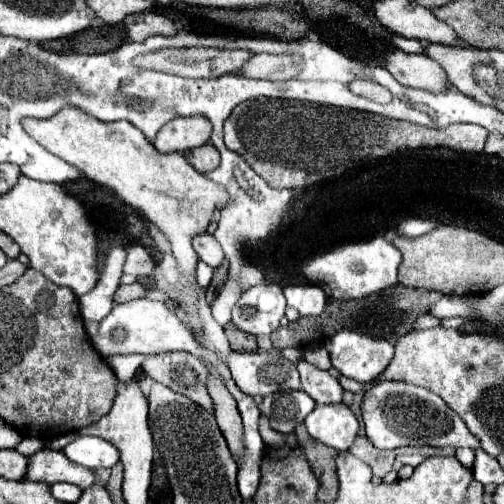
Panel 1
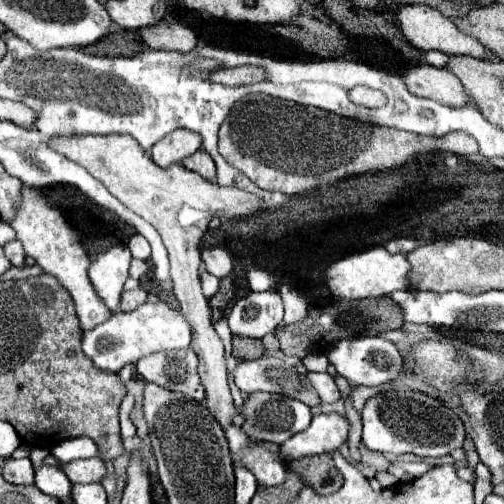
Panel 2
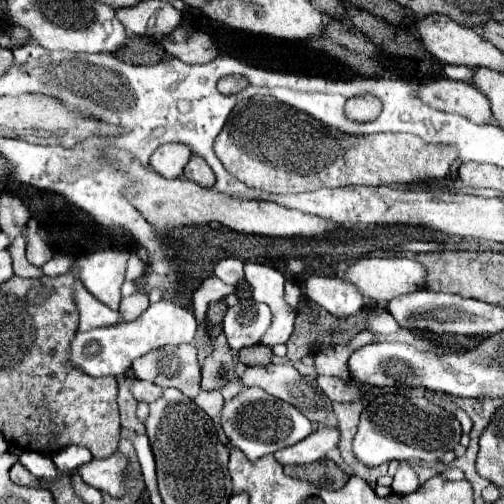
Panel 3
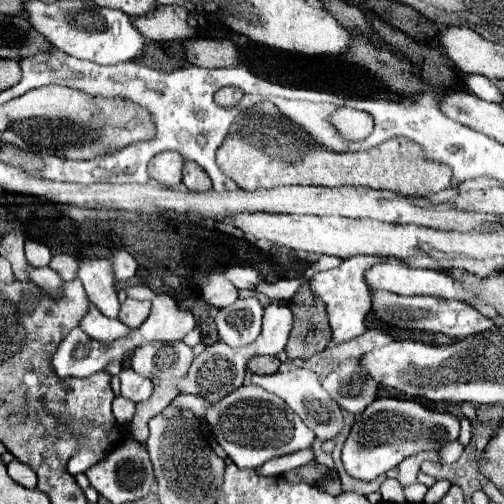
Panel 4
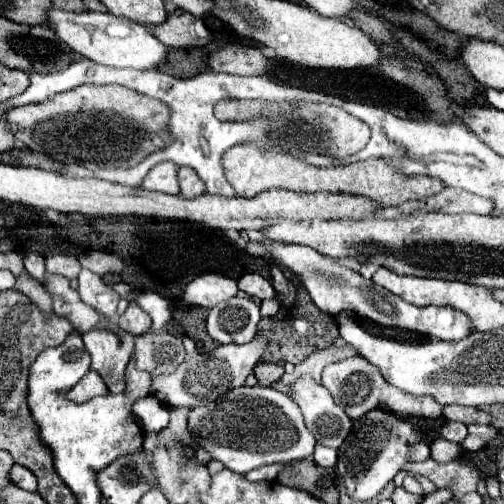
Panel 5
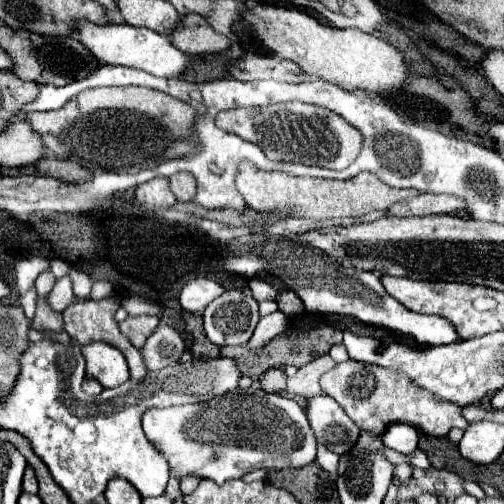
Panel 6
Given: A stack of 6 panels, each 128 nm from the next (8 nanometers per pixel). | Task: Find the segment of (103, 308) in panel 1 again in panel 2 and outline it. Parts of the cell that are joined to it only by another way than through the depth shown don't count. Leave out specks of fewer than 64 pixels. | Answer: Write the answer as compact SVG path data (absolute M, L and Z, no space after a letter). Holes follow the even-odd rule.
M112 246L108 252L100 254L96 260L92 260L90 266L90 282L100 296L100 300L110 308L110 312L118 312L122 286L128 278L128 266L130 266L132 254L128 246Z

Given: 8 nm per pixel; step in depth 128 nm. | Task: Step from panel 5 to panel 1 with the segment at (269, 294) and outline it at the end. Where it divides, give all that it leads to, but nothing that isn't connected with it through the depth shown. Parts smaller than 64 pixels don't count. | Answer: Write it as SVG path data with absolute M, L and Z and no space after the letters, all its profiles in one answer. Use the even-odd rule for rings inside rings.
M204 232L204 234L200 234L200 236L194 236L192 246L194 246L196 254L200 256L200 260L204 260L208 266L218 268L218 266L222 264L224 252L222 252L222 246L218 244L218 240L216 240L212 234Z

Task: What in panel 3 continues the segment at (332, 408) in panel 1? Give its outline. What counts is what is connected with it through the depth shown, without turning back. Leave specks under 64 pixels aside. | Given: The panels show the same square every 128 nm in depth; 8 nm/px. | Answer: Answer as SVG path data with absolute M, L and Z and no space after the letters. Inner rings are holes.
M320 426L316 428L310 436L300 440L300 444L292 444L288 448L282 448L276 452L276 460L280 464L308 464L316 462L326 456L328 450L338 446L340 442L340 432L334 426Z

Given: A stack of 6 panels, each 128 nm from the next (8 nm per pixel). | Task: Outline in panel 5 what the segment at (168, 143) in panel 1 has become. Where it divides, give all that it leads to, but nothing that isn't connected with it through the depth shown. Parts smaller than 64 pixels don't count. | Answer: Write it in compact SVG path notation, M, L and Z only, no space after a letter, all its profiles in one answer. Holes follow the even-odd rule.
M172 162L166 164L156 164L156 168L152 168L144 182L142 188L146 190L154 190L154 192L166 192L166 194L180 194L178 188L178 166Z

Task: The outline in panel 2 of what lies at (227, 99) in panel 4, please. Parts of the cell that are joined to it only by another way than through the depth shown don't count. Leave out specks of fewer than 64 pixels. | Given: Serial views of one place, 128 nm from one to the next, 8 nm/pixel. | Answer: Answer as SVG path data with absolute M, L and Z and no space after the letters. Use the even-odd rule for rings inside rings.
M236 66L236 68L222 68L210 74L212 82L220 82L224 86L242 86L252 82L266 80L268 74L260 66Z

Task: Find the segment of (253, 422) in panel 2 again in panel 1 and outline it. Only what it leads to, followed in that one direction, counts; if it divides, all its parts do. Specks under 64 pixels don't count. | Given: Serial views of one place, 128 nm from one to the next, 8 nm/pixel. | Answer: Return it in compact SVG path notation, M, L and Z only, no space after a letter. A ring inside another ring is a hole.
M286 390L264 396L260 412L270 418L276 432L290 434L314 410L316 402L302 390Z

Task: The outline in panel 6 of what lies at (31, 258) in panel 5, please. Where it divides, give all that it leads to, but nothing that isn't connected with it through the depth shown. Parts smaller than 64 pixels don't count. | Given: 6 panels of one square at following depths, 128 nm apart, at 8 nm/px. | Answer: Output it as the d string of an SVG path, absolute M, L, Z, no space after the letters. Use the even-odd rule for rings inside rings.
M48 270L48 272L42 272L42 274L36 278L36 290L38 290L38 294L40 294L42 298L46 298L46 296L50 294L50 290L54 288L54 282L56 282L56 278L52 276L50 270Z

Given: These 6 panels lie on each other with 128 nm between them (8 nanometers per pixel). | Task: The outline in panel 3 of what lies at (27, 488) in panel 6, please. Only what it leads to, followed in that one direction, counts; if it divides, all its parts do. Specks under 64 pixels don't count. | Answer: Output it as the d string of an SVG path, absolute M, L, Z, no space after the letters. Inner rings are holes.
M16 462L10 468L10 478L12 478L12 482L16 482L20 486L38 486L38 480L32 476L32 472L26 470L20 462Z

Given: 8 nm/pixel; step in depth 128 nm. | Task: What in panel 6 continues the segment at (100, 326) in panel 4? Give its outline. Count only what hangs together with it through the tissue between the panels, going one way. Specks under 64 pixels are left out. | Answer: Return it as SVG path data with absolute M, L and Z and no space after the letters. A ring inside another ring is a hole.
M90 342L82 346L86 358L86 376L96 378L104 388L116 388L130 378L124 354L104 342Z

